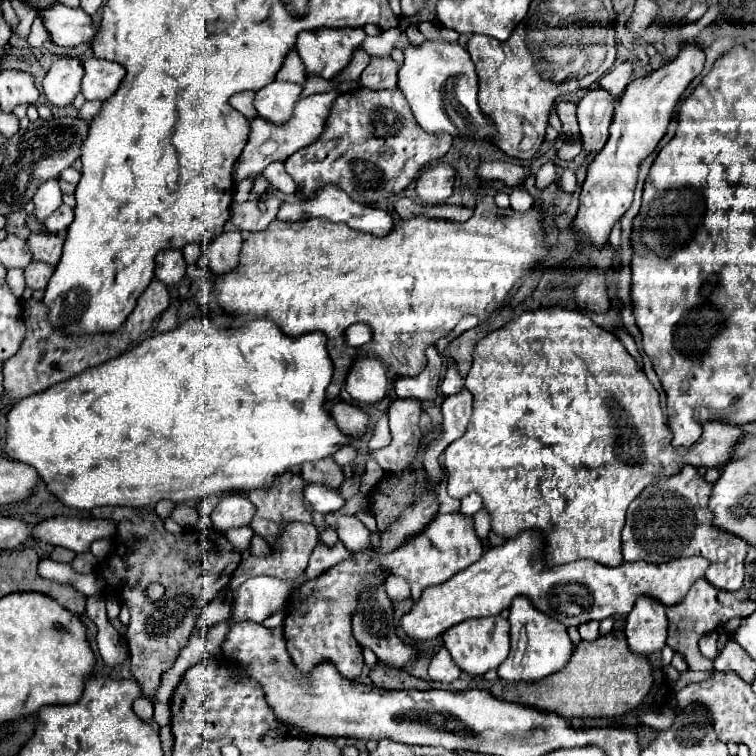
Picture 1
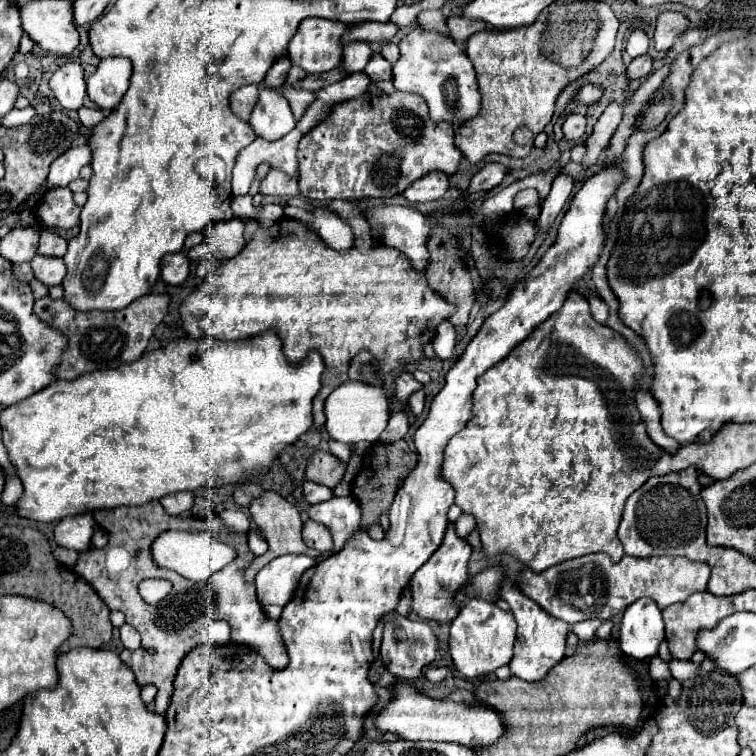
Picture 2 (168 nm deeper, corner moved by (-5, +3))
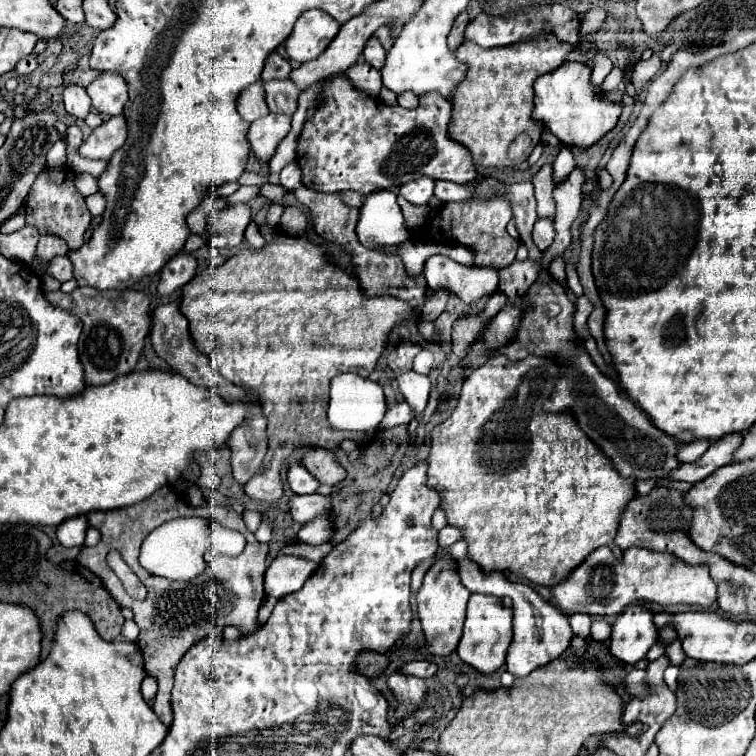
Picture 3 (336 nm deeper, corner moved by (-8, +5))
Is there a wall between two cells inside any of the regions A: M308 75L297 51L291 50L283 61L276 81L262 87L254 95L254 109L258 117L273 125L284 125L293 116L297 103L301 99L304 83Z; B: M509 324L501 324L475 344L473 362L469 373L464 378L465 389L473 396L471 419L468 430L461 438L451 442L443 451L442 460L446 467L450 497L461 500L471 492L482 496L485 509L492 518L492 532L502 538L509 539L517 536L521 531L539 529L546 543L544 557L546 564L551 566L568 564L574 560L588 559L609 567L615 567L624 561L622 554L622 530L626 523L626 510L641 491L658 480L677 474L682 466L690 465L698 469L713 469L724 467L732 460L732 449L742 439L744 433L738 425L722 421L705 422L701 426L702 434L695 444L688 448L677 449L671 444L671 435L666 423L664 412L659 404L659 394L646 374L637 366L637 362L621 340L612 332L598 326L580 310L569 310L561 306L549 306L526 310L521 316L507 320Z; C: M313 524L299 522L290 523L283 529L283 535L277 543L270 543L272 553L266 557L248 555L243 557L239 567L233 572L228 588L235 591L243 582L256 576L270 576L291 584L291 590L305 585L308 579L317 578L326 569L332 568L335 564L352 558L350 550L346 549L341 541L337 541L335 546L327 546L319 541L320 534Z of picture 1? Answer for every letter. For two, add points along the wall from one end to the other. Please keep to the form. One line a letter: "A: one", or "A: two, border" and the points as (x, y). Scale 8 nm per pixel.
A: two, border (276, 81), (281, 80), (303, 84)
B: one
C: two, border (319, 541), (312, 548), (308, 557), (304, 570), (307, 579)

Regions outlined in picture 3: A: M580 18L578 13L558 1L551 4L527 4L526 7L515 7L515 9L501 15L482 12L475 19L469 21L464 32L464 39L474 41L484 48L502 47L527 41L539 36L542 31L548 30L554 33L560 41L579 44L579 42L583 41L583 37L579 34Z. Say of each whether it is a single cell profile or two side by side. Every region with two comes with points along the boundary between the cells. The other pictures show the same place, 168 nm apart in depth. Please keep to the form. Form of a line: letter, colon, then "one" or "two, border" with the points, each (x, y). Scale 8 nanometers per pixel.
A: one

